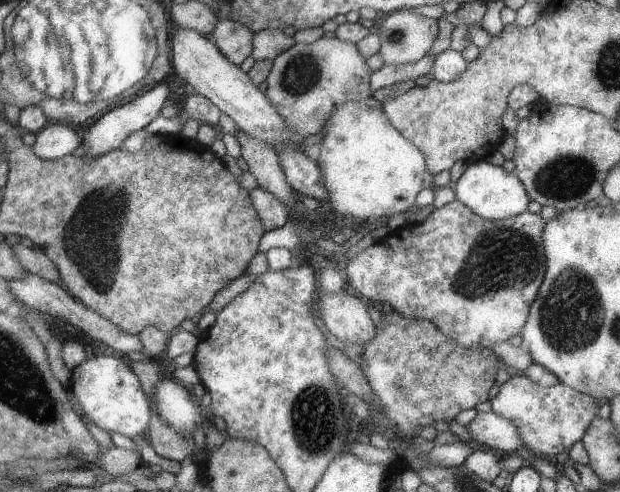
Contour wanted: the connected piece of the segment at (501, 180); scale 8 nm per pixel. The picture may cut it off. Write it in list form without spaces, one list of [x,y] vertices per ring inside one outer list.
[[[475,161],[468,165],[464,173],[454,184],[451,185],[458,200],[474,213],[496,221],[516,217],[527,211],[530,198],[526,193],[525,184],[515,172],[510,172],[502,166],[495,166],[486,161]]]

